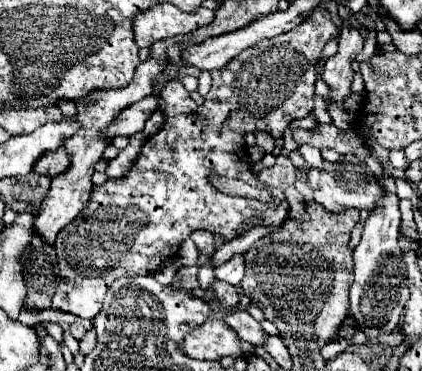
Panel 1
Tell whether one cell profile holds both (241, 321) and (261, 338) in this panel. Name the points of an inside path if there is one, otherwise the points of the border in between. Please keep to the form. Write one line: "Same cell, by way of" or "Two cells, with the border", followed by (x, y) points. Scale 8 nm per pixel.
Same cell, by way of (255, 326)

